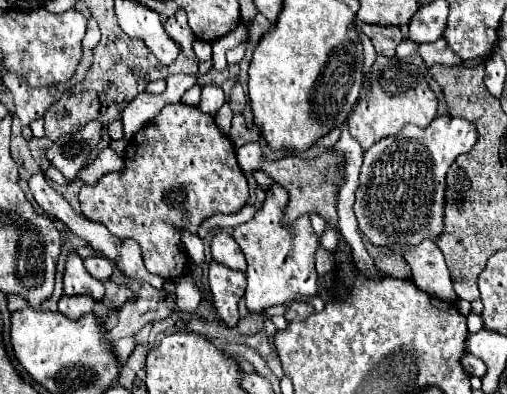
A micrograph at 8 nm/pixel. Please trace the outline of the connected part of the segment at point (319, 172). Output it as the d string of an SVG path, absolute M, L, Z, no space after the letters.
M247 142L236 150L236 158L241 170L244 173L250 172L250 168L259 168L265 170L267 174L271 174L271 178L281 184L283 188L287 188L289 192L289 206L285 212L285 224L293 222L297 216L307 214L307 212L317 212L323 218L333 220L333 224L337 226L337 214L335 214L335 184L339 180L339 154L321 154L315 160L301 160L297 156L283 156L279 160L267 160L261 152L261 146L258 142Z

